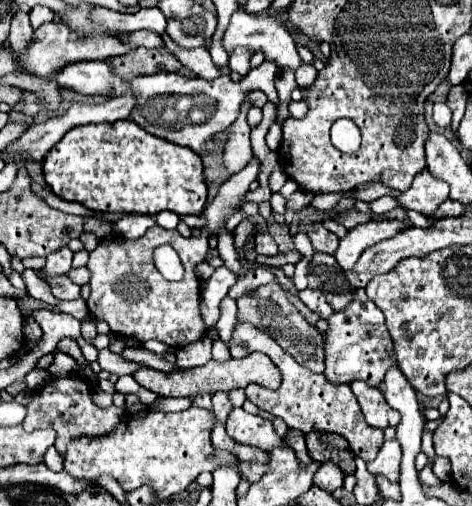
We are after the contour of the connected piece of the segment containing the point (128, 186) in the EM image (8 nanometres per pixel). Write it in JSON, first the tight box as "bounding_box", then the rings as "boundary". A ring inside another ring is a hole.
{"bounding_box":[43,119,207,217],"boundary":[[[131,119],[99,125],[81,125],[71,129],[47,155],[43,161],[43,173],[47,185],[53,193],[65,201],[77,201],[93,211],[135,211],[157,215],[161,211],[173,211],[181,217],[201,215],[207,201],[207,183],[203,177],[201,157],[181,145],[165,143],[155,139],[155,135],[143,131]]]}

